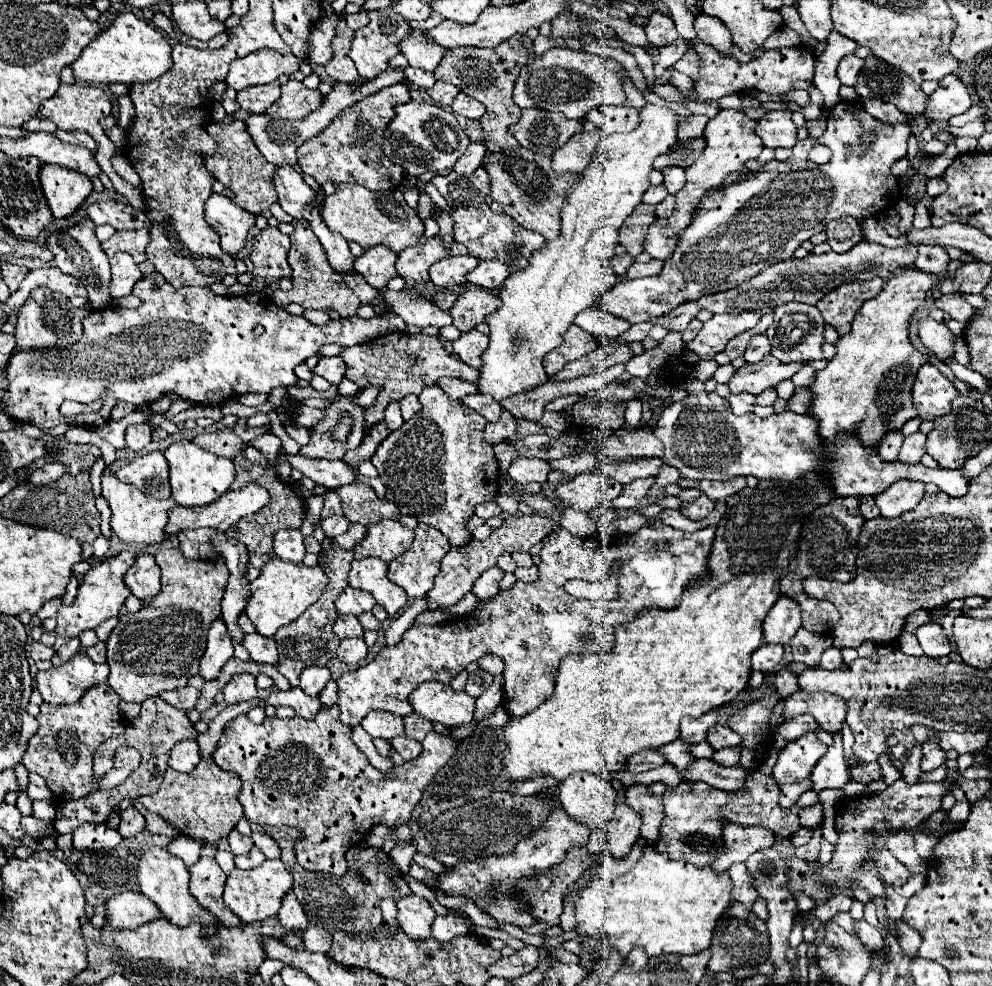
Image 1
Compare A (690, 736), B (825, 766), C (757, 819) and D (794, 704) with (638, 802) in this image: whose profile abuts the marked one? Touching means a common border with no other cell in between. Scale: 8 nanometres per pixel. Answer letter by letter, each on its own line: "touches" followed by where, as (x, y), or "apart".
A: apart
B: apart
C: touches (662, 819)
D: apart

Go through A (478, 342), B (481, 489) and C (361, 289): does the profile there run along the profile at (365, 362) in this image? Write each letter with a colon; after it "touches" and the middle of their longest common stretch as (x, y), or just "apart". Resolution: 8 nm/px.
A: touches (468, 364)
B: touches (424, 388)
C: apart

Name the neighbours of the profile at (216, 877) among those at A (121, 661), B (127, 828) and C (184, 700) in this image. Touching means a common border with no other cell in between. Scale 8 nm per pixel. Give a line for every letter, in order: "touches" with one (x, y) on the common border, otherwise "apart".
A: apart
B: apart
C: apart

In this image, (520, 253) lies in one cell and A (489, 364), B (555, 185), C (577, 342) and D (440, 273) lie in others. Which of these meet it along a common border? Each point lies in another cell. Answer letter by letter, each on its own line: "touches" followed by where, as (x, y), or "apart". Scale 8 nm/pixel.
A: touches (529, 257)
B: touches (522, 226)
C: apart
D: touches (475, 256)

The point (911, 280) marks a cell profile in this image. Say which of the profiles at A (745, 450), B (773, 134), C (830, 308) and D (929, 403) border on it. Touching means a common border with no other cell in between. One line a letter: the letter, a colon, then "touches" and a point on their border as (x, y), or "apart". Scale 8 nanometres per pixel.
A: touches (817, 426)
B: apart
C: touches (860, 308)
D: touches (911, 389)

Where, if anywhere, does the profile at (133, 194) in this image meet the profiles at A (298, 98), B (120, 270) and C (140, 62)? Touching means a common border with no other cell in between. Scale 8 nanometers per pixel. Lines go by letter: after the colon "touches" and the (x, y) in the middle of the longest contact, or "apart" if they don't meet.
A: apart
B: apart
C: touches (87, 84)

